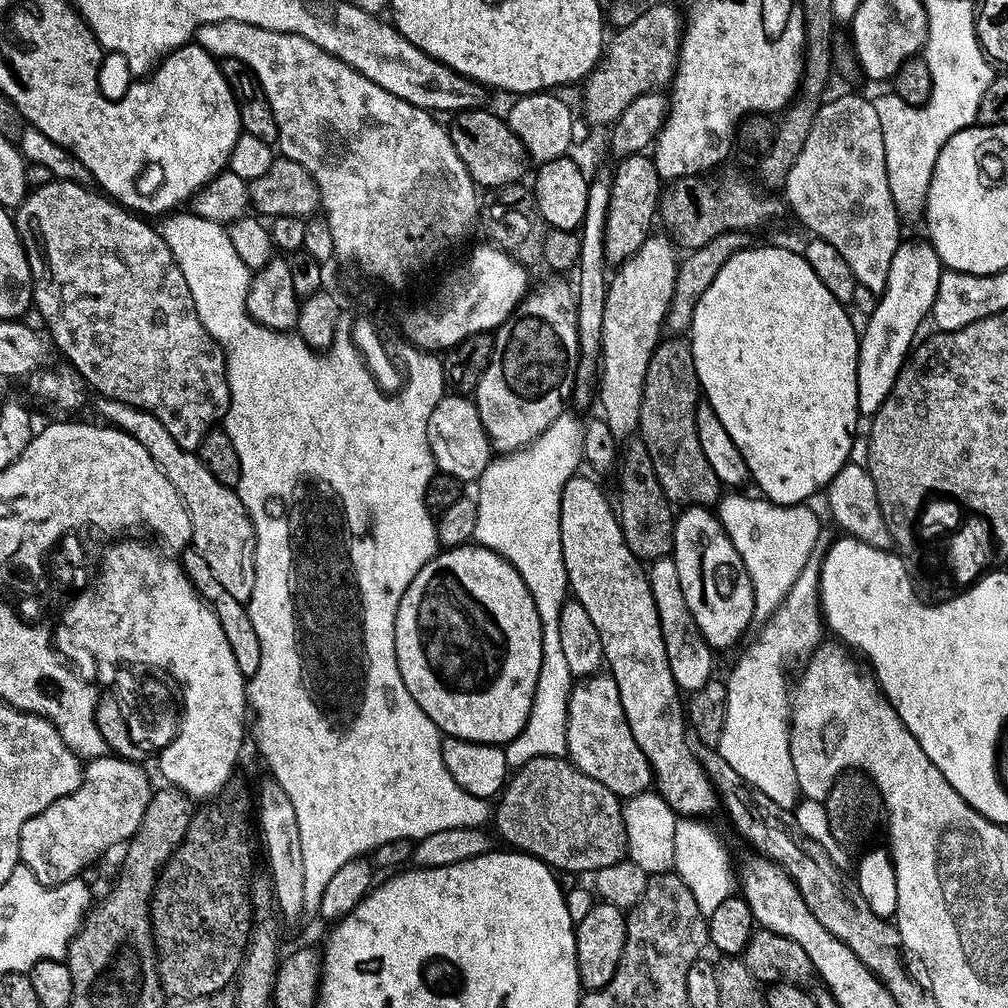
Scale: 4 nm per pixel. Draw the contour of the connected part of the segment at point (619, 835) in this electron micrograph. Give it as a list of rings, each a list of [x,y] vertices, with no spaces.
[[[564,756],[534,758],[513,771],[505,783],[494,808],[496,832],[509,849],[537,856],[543,864],[557,873],[595,874],[603,867],[614,866],[628,854],[628,839],[624,829],[624,810],[621,797],[616,796],[601,782],[590,778]]]

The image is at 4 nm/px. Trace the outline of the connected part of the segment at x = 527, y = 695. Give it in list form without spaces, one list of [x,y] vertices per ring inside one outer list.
[[[469,542],[461,544],[459,548],[437,551],[431,560],[418,570],[414,582],[402,594],[400,605],[396,611],[396,629],[394,630],[394,646],[396,647],[396,661],[398,670],[402,674],[402,682],[406,690],[410,690],[410,698],[418,702],[418,706],[425,712],[444,736],[453,736],[459,740],[469,740],[475,744],[492,744],[507,746],[510,741],[518,738],[530,718],[530,706],[534,702],[534,690],[538,686],[538,670],[542,668],[542,626],[536,603],[532,598],[531,589],[524,583],[519,572],[512,567],[499,551],[492,552],[488,546],[477,546]]]

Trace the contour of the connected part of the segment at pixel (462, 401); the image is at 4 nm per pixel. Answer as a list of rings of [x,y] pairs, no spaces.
[[[445,394],[438,406],[434,406],[428,423],[428,445],[439,471],[441,468],[448,476],[457,476],[460,480],[472,482],[479,481],[494,452],[478,418],[475,403],[464,394]]]

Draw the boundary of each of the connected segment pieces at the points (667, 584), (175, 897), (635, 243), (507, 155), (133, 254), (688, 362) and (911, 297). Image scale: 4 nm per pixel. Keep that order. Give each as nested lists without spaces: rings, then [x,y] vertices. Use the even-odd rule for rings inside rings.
[[[660,556],[654,560],[648,568],[649,584],[655,596],[656,608],[662,616],[668,614],[669,608],[674,608],[680,623],[677,624],[674,634],[672,632],[665,635],[667,642],[667,658],[671,662],[671,672],[674,674],[677,687],[684,692],[693,692],[701,689],[708,680],[713,677],[711,649],[704,640],[704,636],[696,630],[693,616],[682,595],[681,582],[678,581],[677,567],[670,556]]]
[[[236,782],[229,783],[223,795],[195,809],[181,844],[160,869],[151,898],[150,933],[165,997],[173,1001],[204,1000],[237,979],[254,928],[252,904],[248,901],[252,838],[254,842],[253,829],[248,829],[248,800]]]
[[[641,154],[621,159],[612,172],[610,206],[604,223],[604,259],[609,265],[619,266],[629,260],[646,242],[653,231],[652,220],[657,219],[662,195],[662,177],[658,174],[651,155]]]
[[[487,107],[468,108],[465,112],[455,113],[451,117],[452,124],[447,125],[448,137],[454,142],[454,150],[458,150],[458,158],[462,158],[462,166],[466,166],[470,178],[480,190],[504,188],[525,179],[523,142],[515,136],[503,115],[495,116],[488,111]]]
[[[52,180],[45,185],[38,185],[29,191],[28,195],[15,209],[14,219],[17,234],[24,244],[25,254],[28,255],[29,266],[32,270],[32,304],[38,311],[42,312],[45,319],[45,329],[52,331],[52,340],[60,347],[60,352],[79,373],[87,384],[87,387],[101,397],[117,400],[123,404],[129,404],[135,408],[144,408],[170,430],[170,438],[178,442],[187,452],[196,452],[200,447],[202,438],[209,430],[217,427],[228,413],[230,402],[230,390],[228,389],[228,363],[224,360],[224,349],[217,344],[216,339],[211,336],[199,320],[198,312],[195,310],[194,299],[191,297],[190,289],[186,284],[182,270],[166,242],[161,238],[159,231],[152,228],[147,219],[133,214],[129,209],[117,204],[111,196],[97,190],[95,187],[87,188],[87,183],[79,180]]]
[[[680,336],[663,339],[652,352],[647,368],[637,431],[646,446],[663,494],[672,492],[672,488],[668,488],[672,480],[680,480],[680,488],[684,488],[684,500],[678,506],[682,508],[712,508],[719,503],[722,495],[721,482],[708,463],[697,436],[695,412],[699,401],[700,391],[691,343]],[[672,444],[684,444],[684,468],[672,468],[672,460],[664,456],[664,448],[672,448]],[[672,472],[676,472],[676,476],[672,476]]]
[[[924,238],[901,239],[890,262],[886,286],[879,293],[876,309],[867,317],[865,324],[868,325],[862,328],[862,335],[859,337],[857,386],[861,417],[875,416],[896,385],[906,357],[917,339],[916,331],[927,318],[928,311],[936,304],[936,295],[940,292],[940,272],[942,273],[942,265],[931,242]]]

